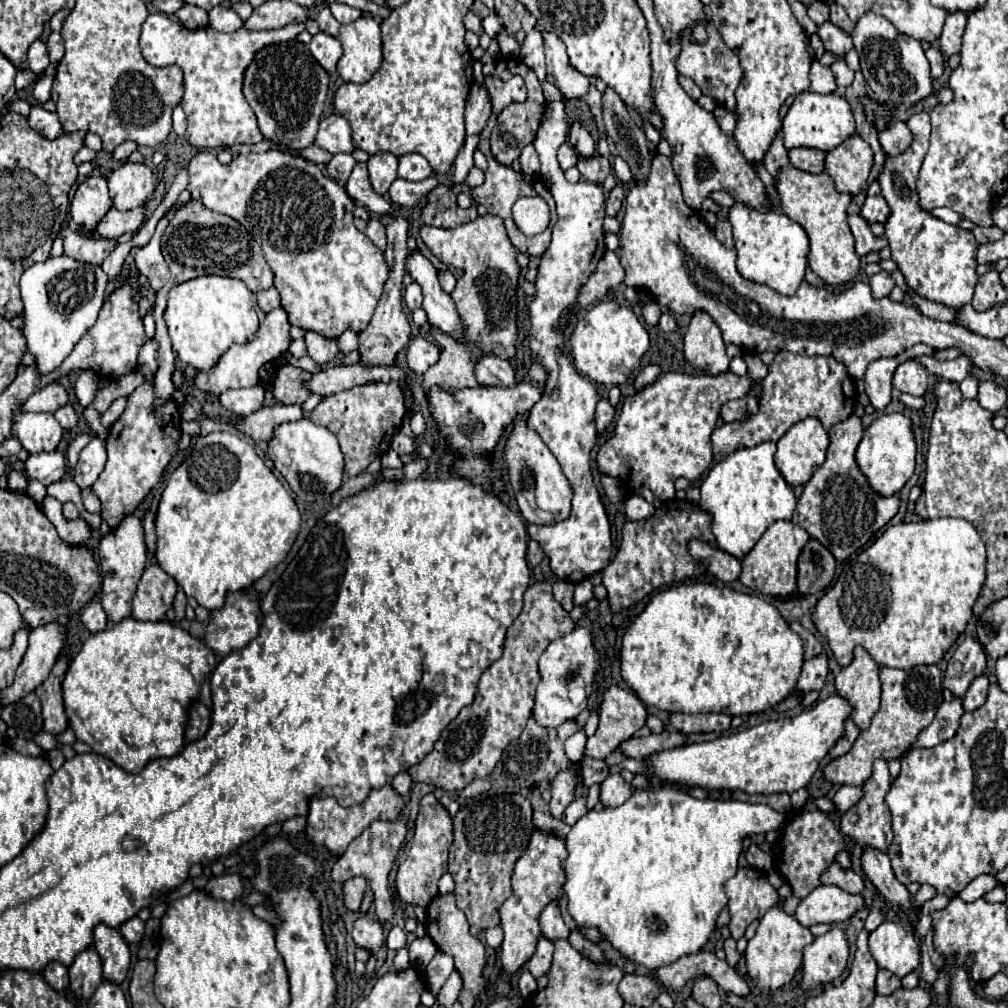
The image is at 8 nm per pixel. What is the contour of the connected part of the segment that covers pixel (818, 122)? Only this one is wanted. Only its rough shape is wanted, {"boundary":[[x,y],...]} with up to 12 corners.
{"boundary":[[803,91],[783,119],[785,149],[829,153],[855,135],[845,97]]}

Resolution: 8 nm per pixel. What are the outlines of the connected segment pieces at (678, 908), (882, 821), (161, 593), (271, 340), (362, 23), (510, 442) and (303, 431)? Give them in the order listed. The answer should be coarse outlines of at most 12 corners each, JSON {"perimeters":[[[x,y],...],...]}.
{"perimeters":[[[661,783],[565,837],[567,909],[657,971],[697,953],[769,805]],[[875,759],[863,797],[841,815],[841,831],[859,847],[887,851],[891,775]],[[159,565],[145,569],[131,617],[161,621],[177,583]],[[267,313],[253,341],[233,345],[193,387],[219,397],[259,383],[289,347],[287,313]],[[377,19],[341,25],[343,81],[369,81],[383,65]],[[511,423],[503,459],[527,523],[571,511],[571,485],[527,425]],[[275,425],[267,457],[303,501],[341,485],[337,437]]]}

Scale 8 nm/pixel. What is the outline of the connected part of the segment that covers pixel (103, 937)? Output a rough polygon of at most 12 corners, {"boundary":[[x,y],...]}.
{"boundary":[[97,925],[93,945],[103,979],[121,983],[131,965],[123,935]]}

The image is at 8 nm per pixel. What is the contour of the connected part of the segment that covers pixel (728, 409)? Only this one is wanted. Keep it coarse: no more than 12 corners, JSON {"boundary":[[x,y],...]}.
{"boundary":[[755,395],[723,403],[723,423],[745,421],[759,409]]}

